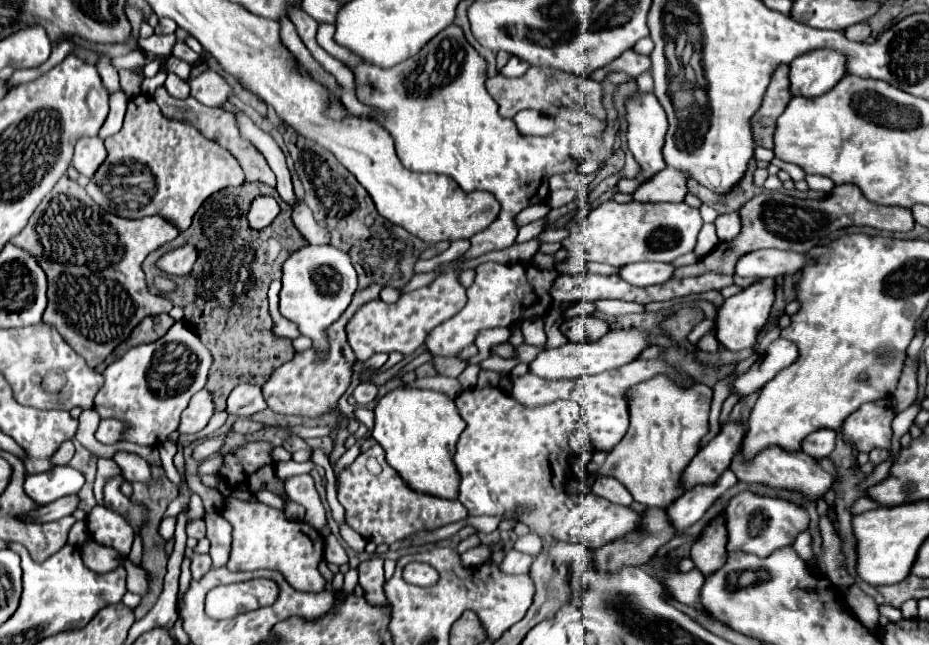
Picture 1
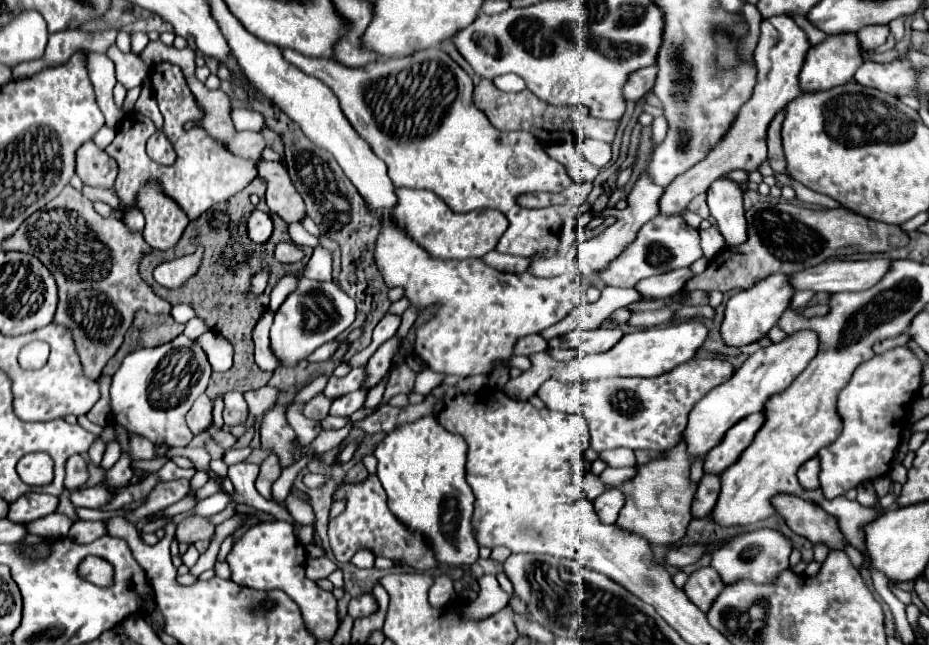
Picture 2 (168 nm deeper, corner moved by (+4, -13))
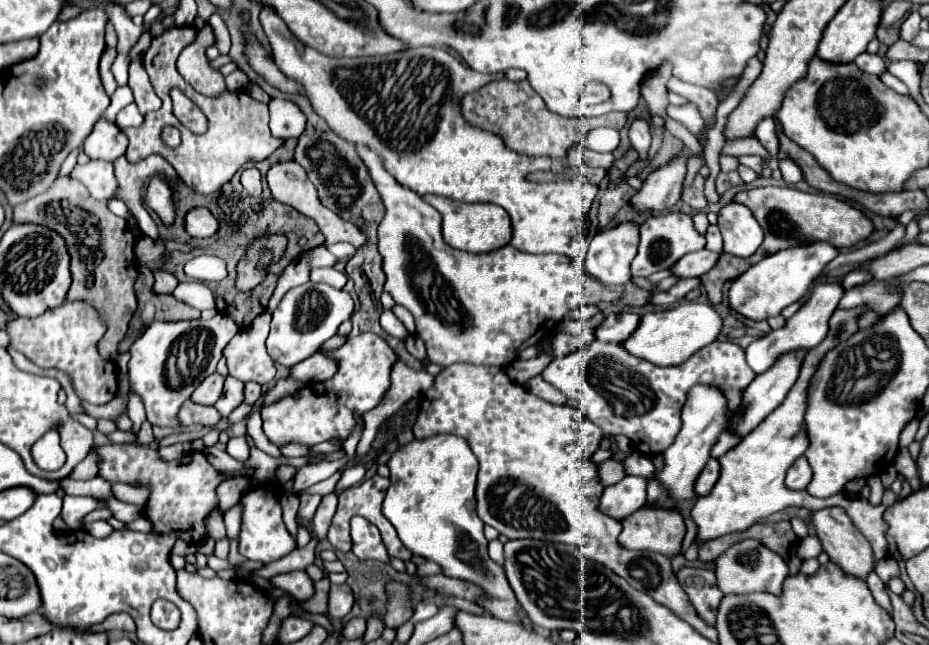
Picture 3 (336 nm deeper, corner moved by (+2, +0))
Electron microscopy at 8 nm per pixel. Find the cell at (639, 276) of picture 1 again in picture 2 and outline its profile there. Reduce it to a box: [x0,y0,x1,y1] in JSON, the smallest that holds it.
[636,268,694,298]

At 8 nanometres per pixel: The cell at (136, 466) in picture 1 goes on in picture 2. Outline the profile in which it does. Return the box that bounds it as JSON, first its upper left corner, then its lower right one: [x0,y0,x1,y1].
[102,442,120,470]

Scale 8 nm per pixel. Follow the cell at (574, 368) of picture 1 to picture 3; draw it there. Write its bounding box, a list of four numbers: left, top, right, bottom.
[620,301,722,367]

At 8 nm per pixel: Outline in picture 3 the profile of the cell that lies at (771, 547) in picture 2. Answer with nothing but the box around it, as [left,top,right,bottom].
[716,539,788,593]

